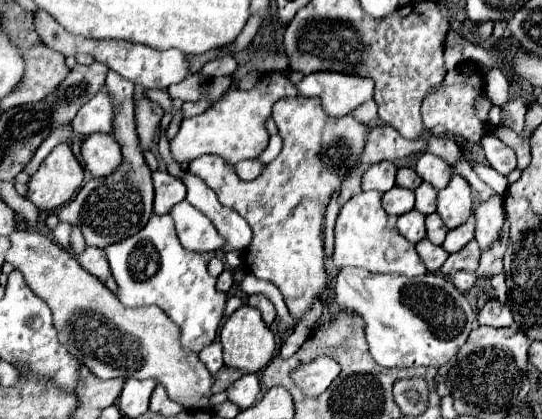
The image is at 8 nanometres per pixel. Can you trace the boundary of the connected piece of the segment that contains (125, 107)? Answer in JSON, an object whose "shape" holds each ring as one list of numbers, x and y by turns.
{"shape":[[110,71,106,77,106,91,112,93,112,101,116,101,116,125,114,125,112,137,116,141,122,141,124,161,120,169,114,171,112,175,102,177,102,179,90,179,80,189,80,193,68,205,64,205,58,213,60,221,66,221,70,225,80,225,86,245,94,245,94,247,108,247,144,229,144,225,148,223,152,215,152,201,154,201,152,171,148,169,142,157,138,135,136,135,134,101,132,101,134,85,132,81]]}

